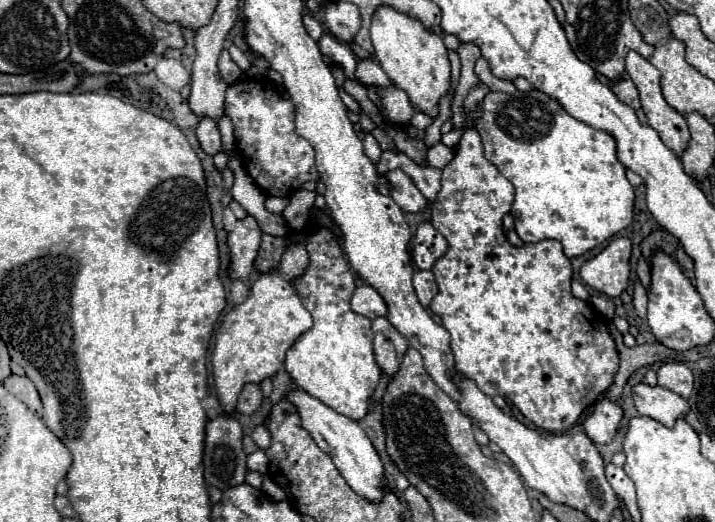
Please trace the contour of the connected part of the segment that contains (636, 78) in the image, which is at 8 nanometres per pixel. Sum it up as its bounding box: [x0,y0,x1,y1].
[625,52,689,154]

